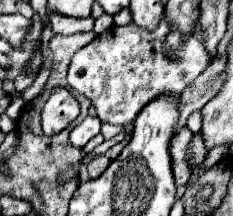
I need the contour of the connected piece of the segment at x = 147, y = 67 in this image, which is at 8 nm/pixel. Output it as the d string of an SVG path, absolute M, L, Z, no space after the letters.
M161 18L159 28L153 32L145 32L133 22L127 26L111 26L99 34L97 40L81 48L81 52L75 52L67 74L69 86L93 102L101 122L119 126L133 124L137 112L149 100L165 92L181 94L211 62L211 56L201 42L199 28L189 40L183 42L175 56L167 56L163 52L163 40L167 32L169 24L165 18Z

